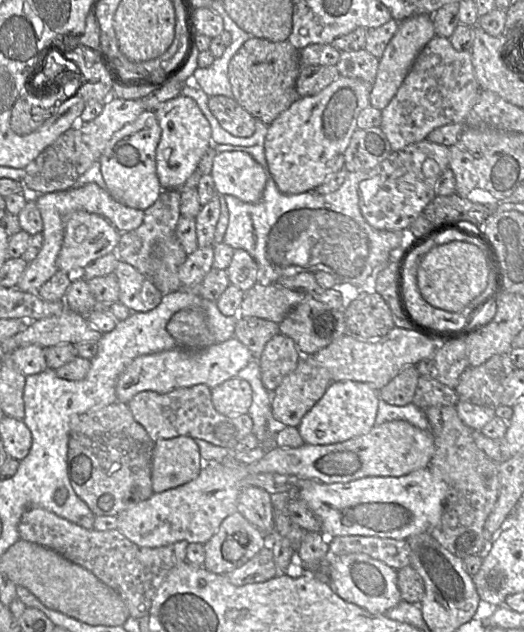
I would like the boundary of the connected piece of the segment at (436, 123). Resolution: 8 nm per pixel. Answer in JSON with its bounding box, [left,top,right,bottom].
[380,35,480,152]

